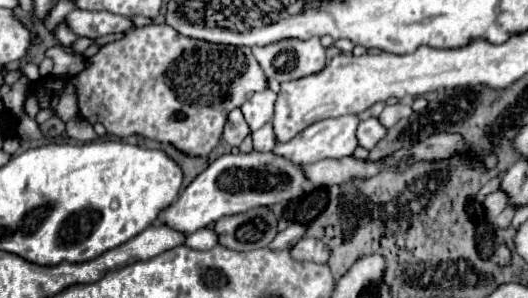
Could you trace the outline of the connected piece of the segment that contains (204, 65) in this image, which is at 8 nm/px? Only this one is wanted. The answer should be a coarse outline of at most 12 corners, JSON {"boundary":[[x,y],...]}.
{"boundary":[[167,25],[105,43],[69,79],[79,117],[207,157],[269,87],[251,47]]}

